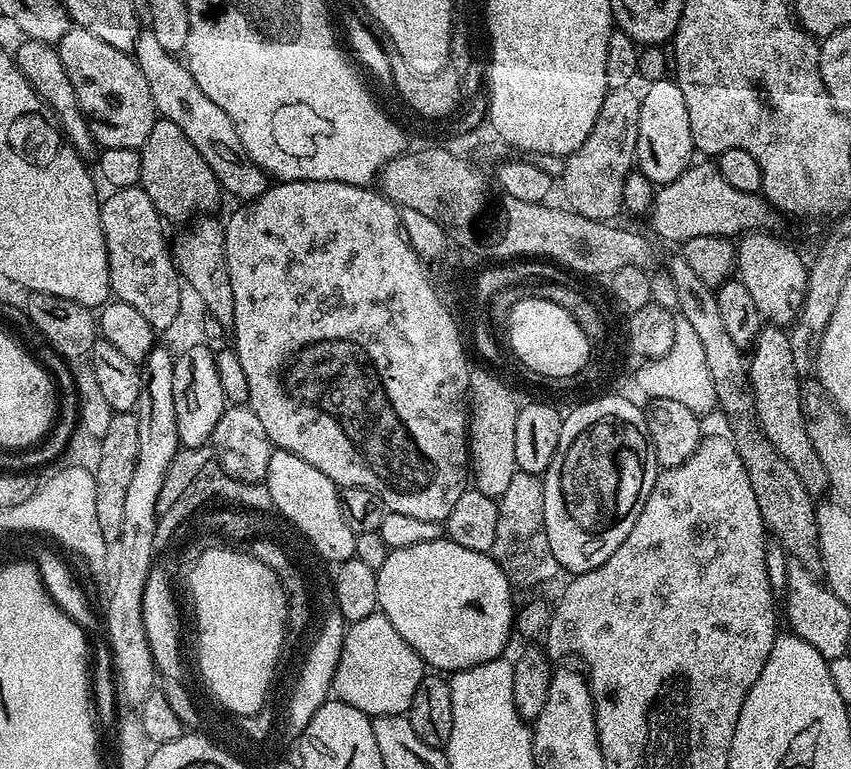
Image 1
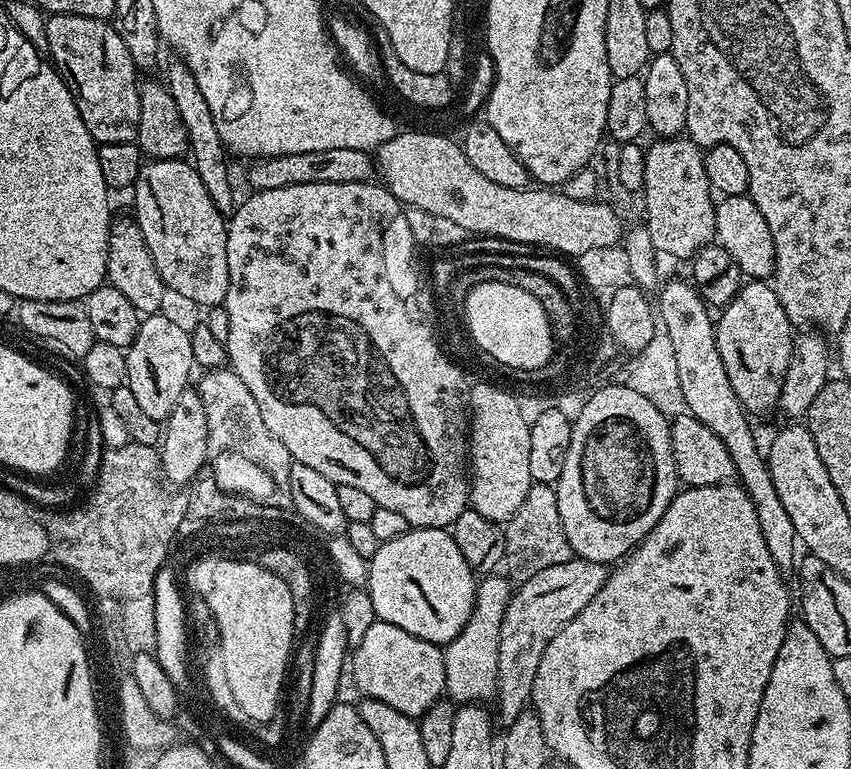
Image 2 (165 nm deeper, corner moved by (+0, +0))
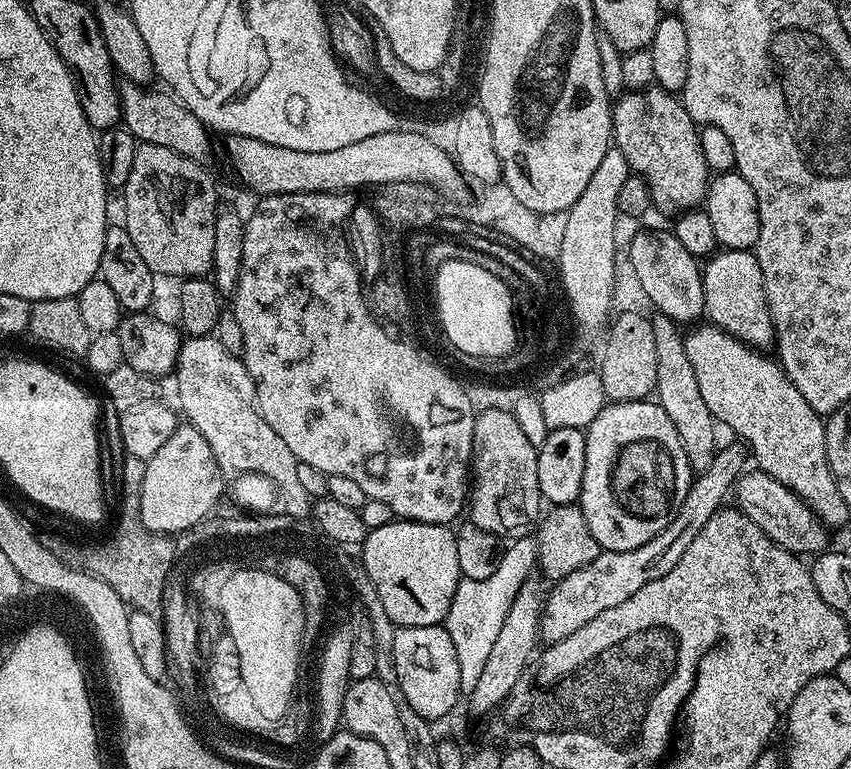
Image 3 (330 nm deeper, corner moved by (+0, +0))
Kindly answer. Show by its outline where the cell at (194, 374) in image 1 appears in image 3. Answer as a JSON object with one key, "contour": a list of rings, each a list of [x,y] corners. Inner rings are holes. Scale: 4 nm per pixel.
{"contour":[[[181,423],[170,442],[165,442],[158,454],[146,462],[146,478],[142,478],[140,495],[140,521],[151,532],[183,534],[212,516],[212,507],[225,492],[222,470],[218,470],[210,442],[206,442],[206,438],[202,438],[191,424]]]}

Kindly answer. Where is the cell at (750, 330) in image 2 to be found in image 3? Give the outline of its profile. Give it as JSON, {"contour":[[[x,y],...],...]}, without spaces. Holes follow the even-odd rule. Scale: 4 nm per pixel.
{"contour":[[[717,251],[707,257],[702,271],[702,312],[711,323],[720,327],[731,336],[737,336],[743,344],[757,350],[768,350],[773,347],[776,331],[770,318],[768,299],[764,289],[762,270],[755,255],[749,252]]]}

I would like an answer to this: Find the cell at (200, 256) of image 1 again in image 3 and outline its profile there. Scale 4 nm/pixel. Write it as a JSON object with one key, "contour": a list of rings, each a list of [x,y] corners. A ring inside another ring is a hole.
{"contour":[[[140,144],[134,154],[134,170],[122,189],[124,196],[124,220],[122,226],[130,234],[138,254],[150,266],[153,274],[168,274],[187,278],[207,277],[212,270],[214,258],[214,222],[218,211],[216,184],[203,163],[186,158],[166,146]]]}

